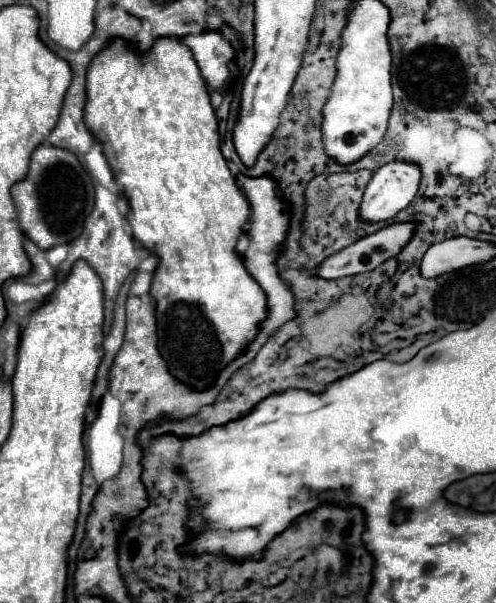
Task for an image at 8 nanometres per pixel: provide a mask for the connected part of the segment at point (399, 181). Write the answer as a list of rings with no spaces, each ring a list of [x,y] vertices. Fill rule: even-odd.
[[[400,160],[384,164],[382,168],[378,168],[372,174],[372,178],[364,190],[358,218],[362,222],[384,222],[384,220],[394,218],[400,210],[404,210],[412,202],[412,198],[418,192],[418,184],[420,184],[420,168],[416,164],[400,162]]]

